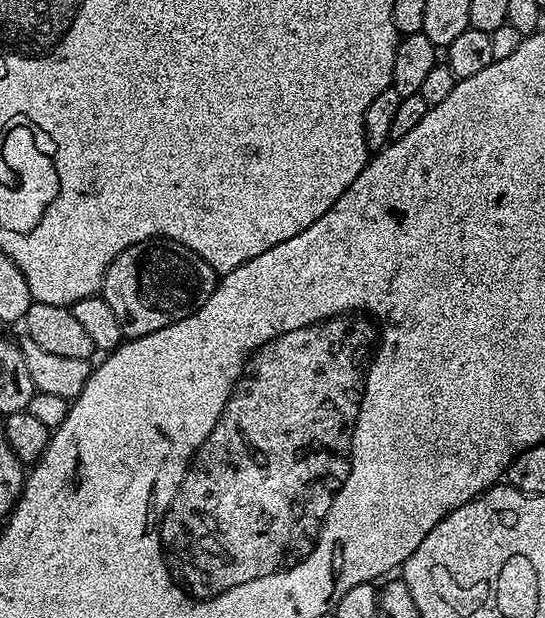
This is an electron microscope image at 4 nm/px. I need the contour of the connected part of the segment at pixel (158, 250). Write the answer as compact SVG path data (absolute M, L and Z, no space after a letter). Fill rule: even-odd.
M157 238L126 248L108 265L102 296L118 316L125 339L141 338L190 316L211 296L217 281L216 270L202 256L169 238Z

